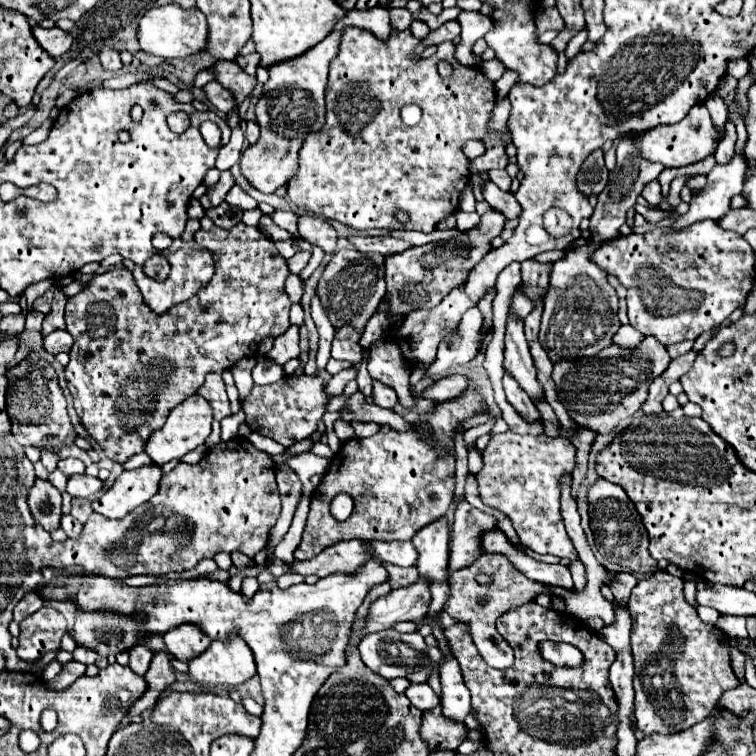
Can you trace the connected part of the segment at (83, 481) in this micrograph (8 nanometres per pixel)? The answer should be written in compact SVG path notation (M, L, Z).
M70 476L68 484L66 484L66 492L70 496L90 496L94 492L98 492L102 486L100 478L92 478L92 476Z

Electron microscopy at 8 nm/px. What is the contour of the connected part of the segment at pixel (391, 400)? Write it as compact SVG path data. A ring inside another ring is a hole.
M374 380L372 382L374 388L372 388L372 400L376 406L382 406L382 408L394 408L398 398L396 398L396 392L392 388L388 388L386 384Z

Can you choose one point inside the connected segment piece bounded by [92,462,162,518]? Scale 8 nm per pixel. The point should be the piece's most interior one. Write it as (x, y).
(132, 488)

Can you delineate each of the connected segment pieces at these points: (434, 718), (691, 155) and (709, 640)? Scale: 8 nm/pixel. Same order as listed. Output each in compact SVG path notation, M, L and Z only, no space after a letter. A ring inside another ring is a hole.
M440 706L424 712L424 716L422 716L420 736L422 736L422 740L426 740L426 744L430 744L430 752L438 752L438 750L456 752L460 742L466 738L466 732L468 730L462 724L446 720L442 716Z
M696 104L684 120L680 120L678 124L662 124L658 128L652 128L650 132L642 132L634 138L634 146L638 148L638 152L642 154L642 158L650 160L650 162L660 162L666 168L680 168L686 164L694 164L702 158L706 158L708 154L714 152L716 146L716 138L718 132L712 126L708 108L704 104Z
M658 570L652 578L636 584L636 600L646 598L646 624L636 624L632 632L636 726L648 734L672 734L692 728L714 710L722 692L740 682L730 668L730 642L722 630L704 624L696 610L684 600L684 580Z

